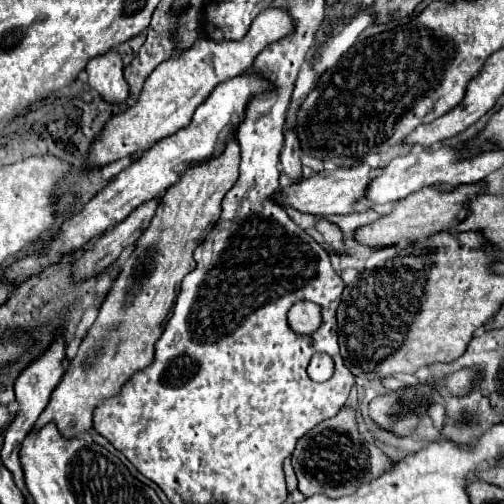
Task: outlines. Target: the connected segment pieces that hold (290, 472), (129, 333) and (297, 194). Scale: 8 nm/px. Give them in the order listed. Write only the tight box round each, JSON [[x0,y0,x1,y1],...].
[[283,456,298,493],[35,141,239,437],[275,165,371,215]]

